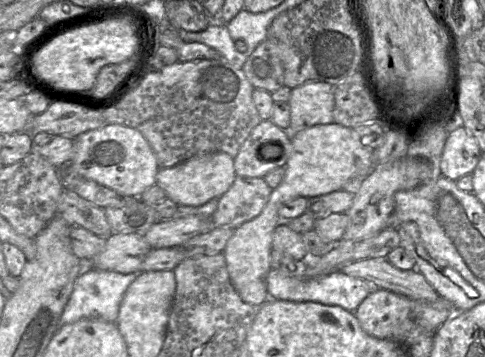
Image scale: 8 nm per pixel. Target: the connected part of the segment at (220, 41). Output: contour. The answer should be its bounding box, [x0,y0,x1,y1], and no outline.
[178,22,253,69]

